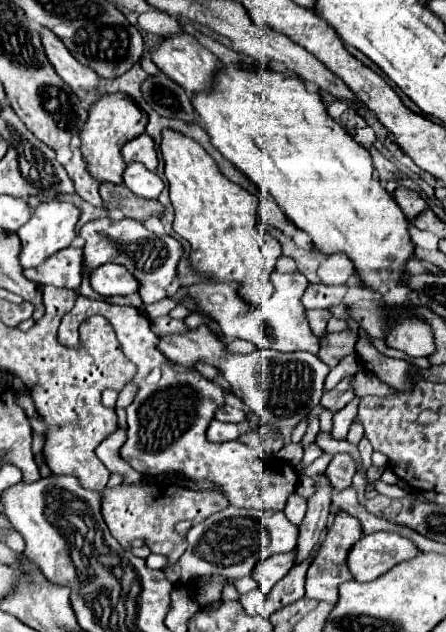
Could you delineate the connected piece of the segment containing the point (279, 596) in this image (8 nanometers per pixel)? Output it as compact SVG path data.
M314 555L308 557L308 561L302 561L298 565L294 565L284 579L280 579L272 591L266 597L266 607L264 607L264 615L272 615L274 611L298 601L304 597L304 577L306 577L306 569L310 565L310 561L314 561Z

